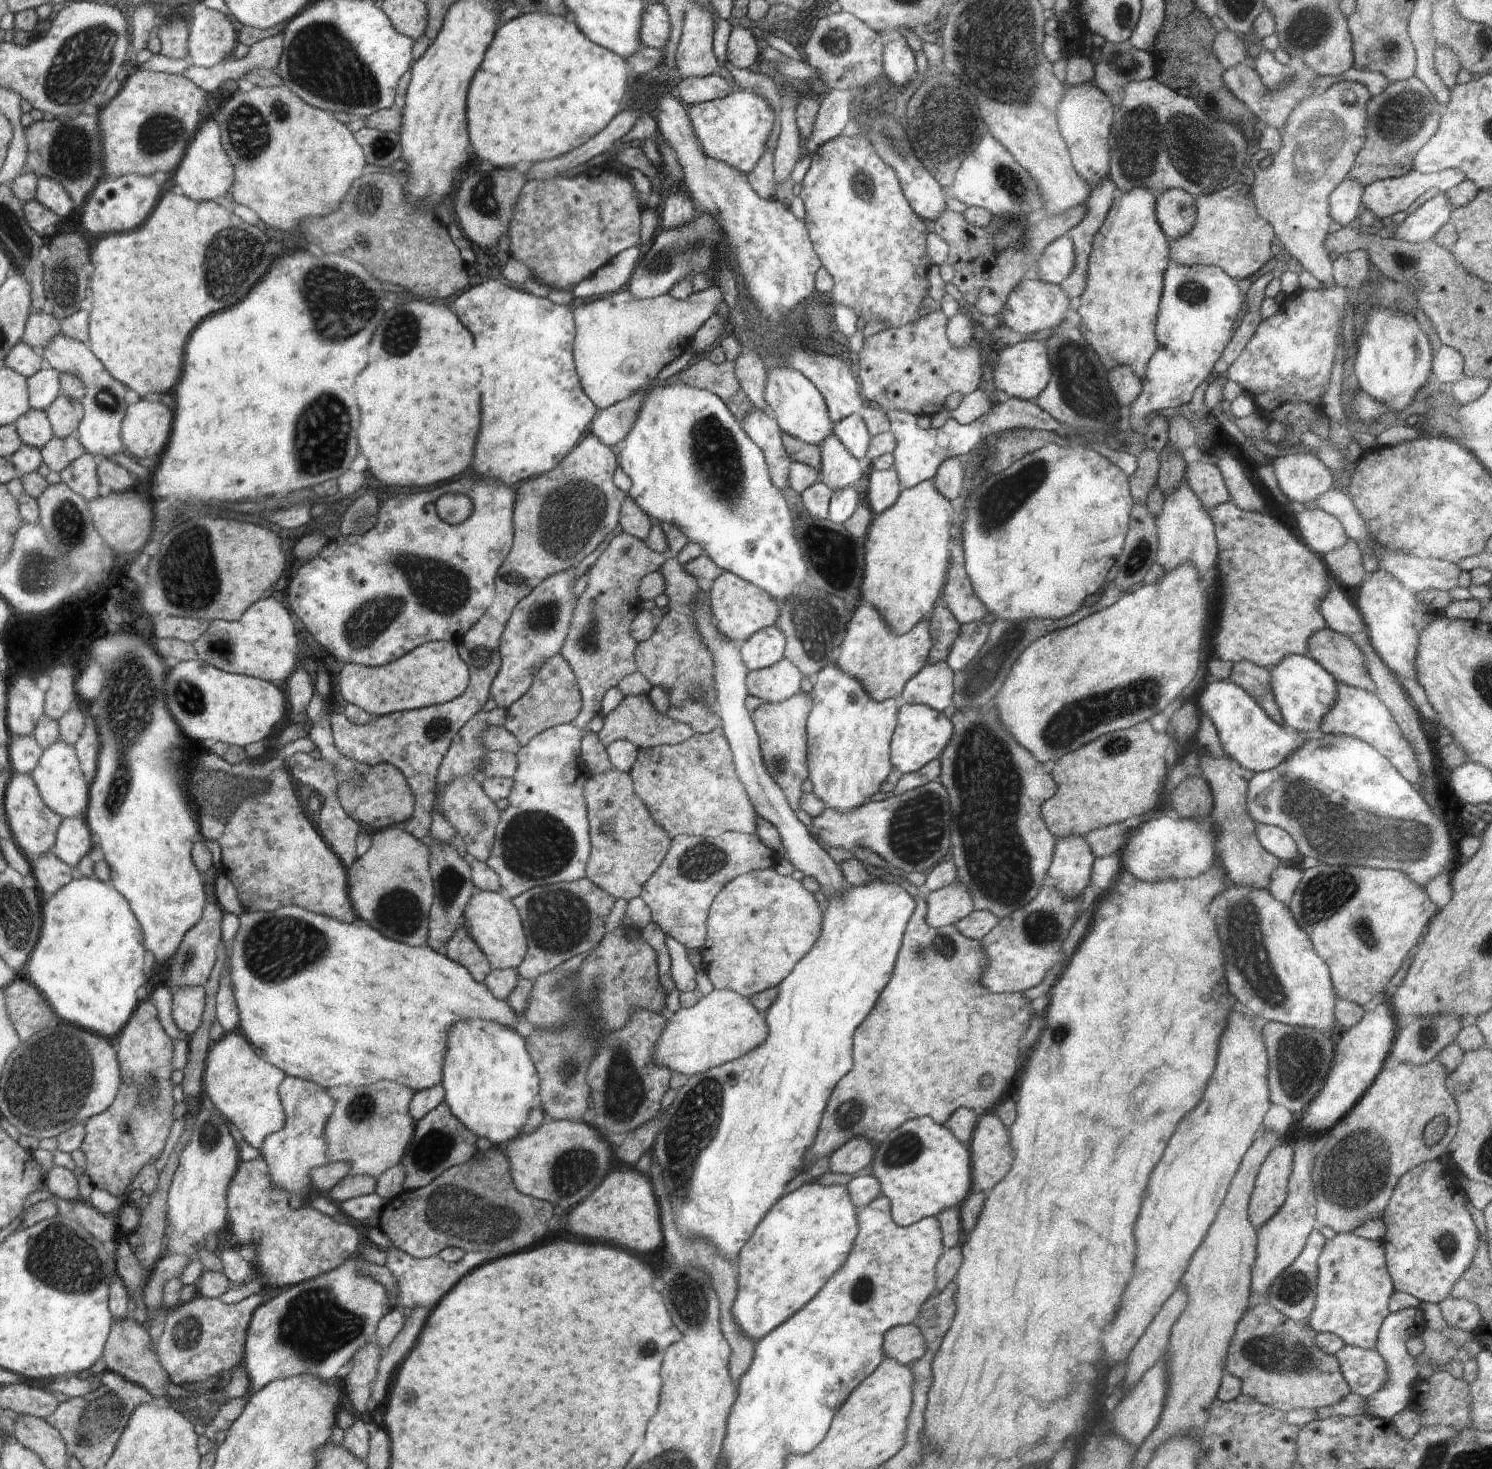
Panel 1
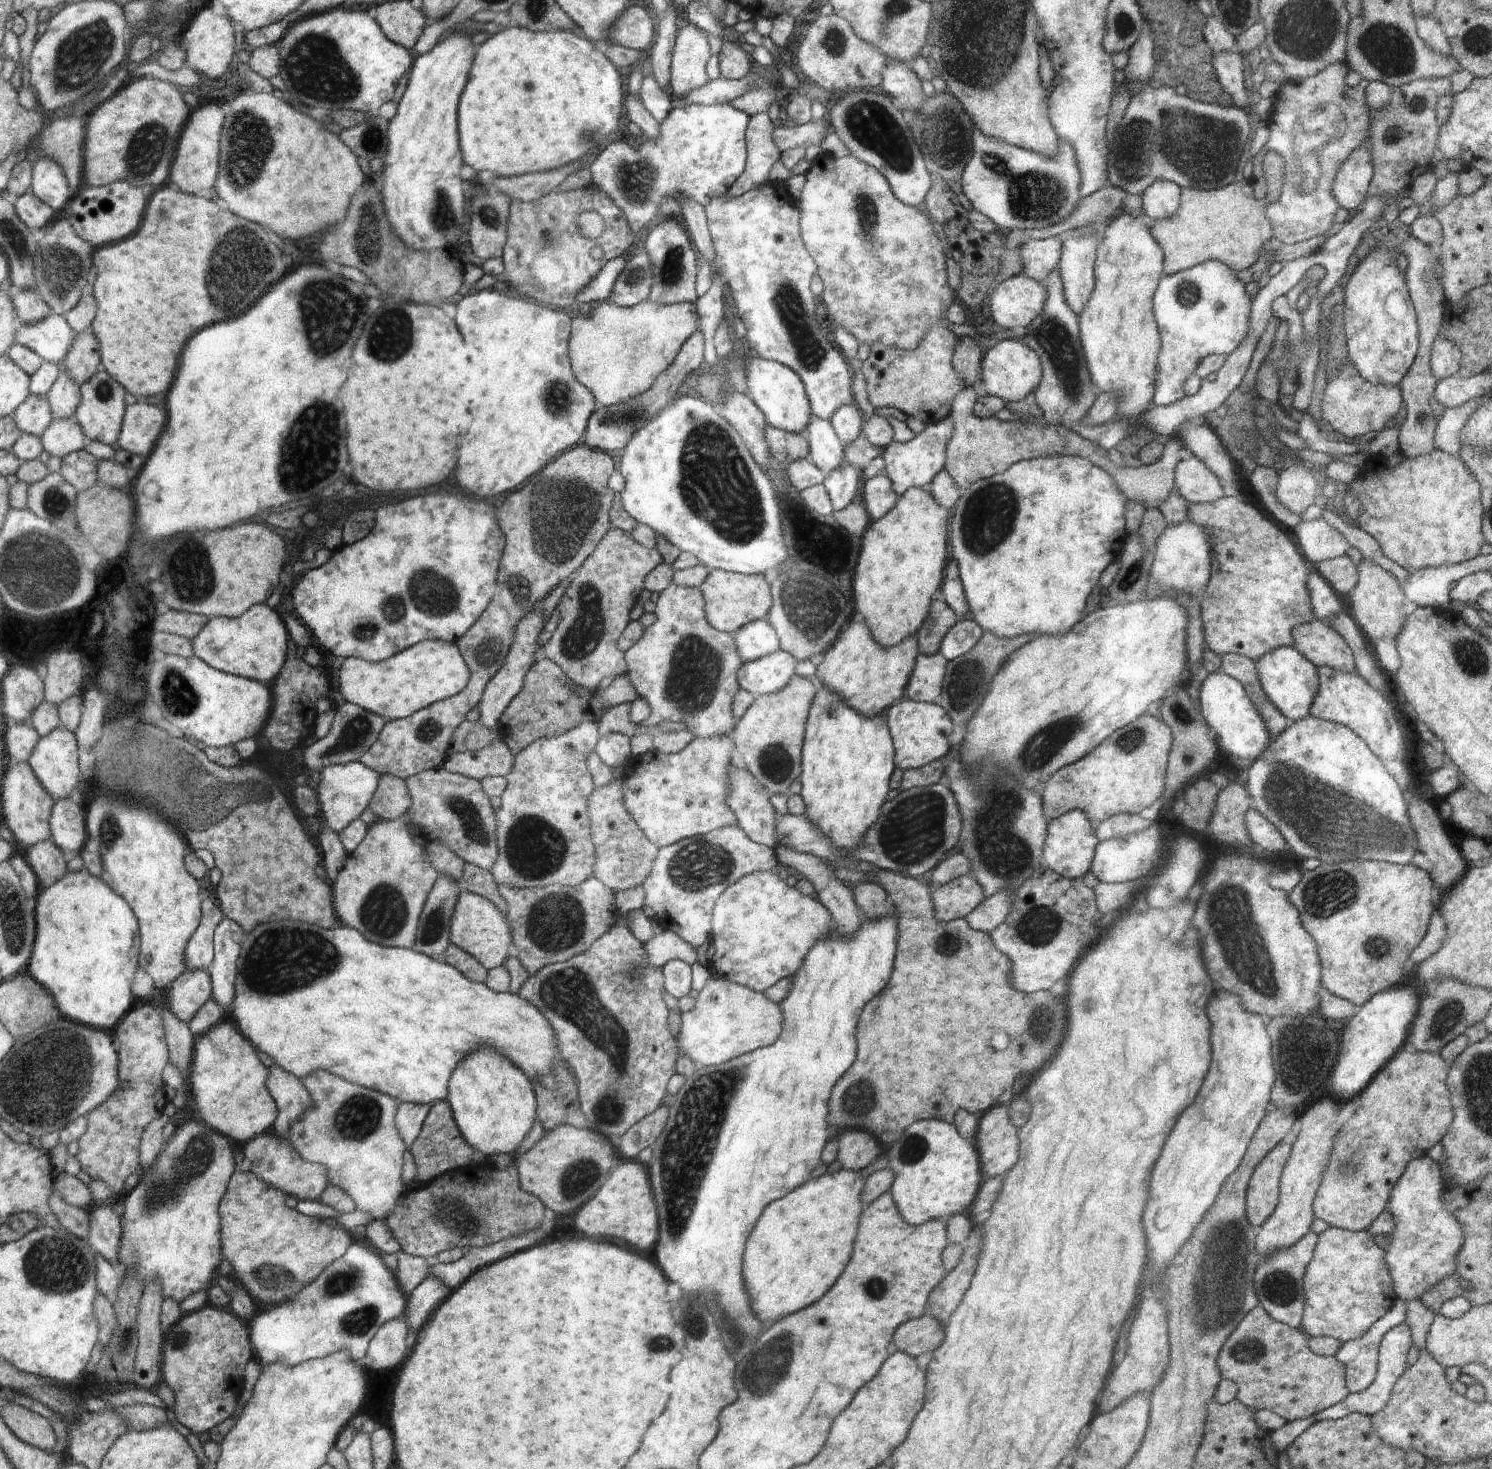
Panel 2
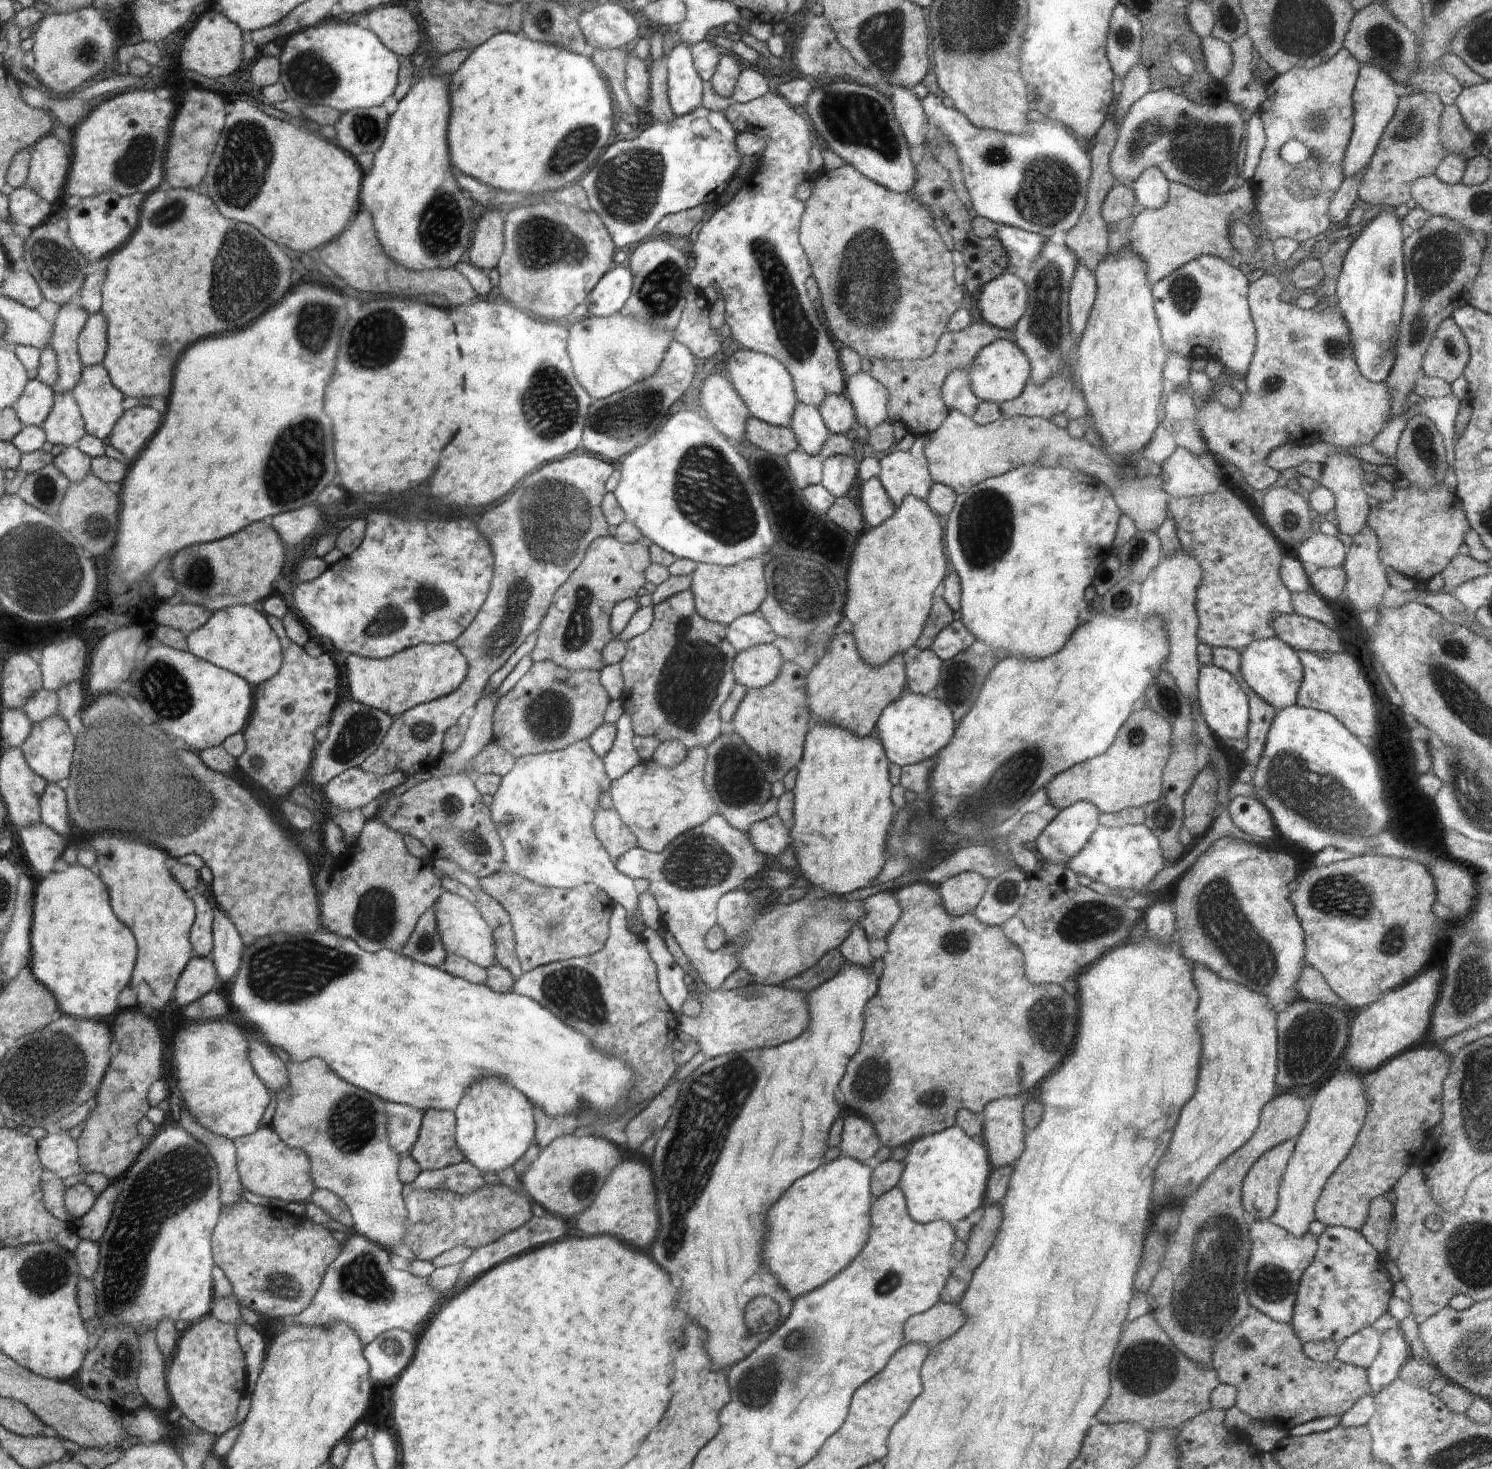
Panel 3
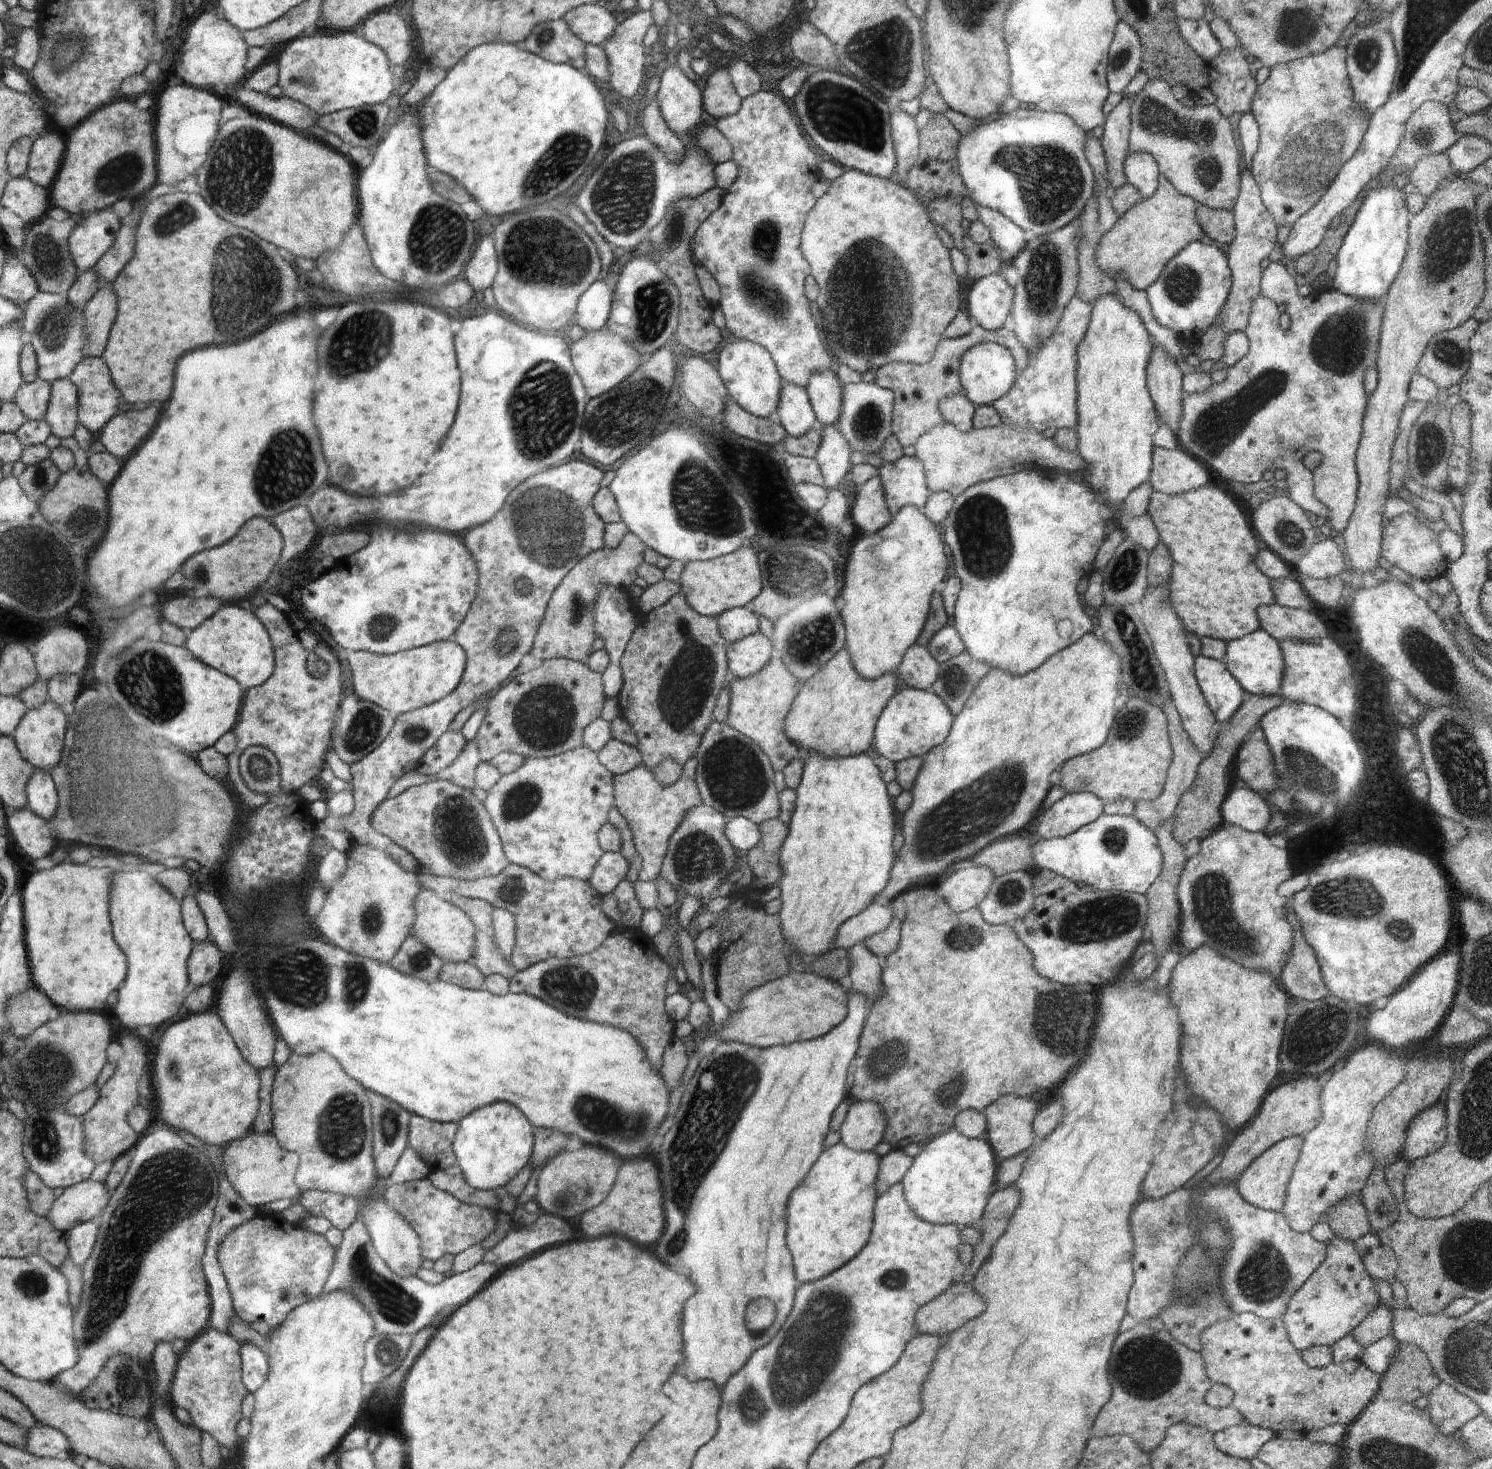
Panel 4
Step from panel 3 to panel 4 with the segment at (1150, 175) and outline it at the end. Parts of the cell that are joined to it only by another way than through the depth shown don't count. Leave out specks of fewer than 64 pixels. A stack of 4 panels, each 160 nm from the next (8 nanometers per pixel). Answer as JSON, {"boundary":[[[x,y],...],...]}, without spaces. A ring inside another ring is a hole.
{"boundary":[[[1129,150],[1123,169],[1127,182],[1134,185],[1144,198],[1148,198],[1157,189],[1161,174],[1149,152]]]}

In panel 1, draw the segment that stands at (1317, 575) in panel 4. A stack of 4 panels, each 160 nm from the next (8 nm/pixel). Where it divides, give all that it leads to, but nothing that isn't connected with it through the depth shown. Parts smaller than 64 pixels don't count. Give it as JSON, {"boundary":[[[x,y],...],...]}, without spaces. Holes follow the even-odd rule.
{"boundary":[[[1305,509],[1296,514],[1296,524],[1304,544],[1316,554],[1336,550],[1348,542],[1340,521],[1322,509]]]}

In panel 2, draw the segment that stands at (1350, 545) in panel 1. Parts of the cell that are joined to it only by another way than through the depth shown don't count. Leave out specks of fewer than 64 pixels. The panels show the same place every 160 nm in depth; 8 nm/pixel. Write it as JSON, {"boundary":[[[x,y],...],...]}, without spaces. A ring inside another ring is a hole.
{"boundary":[[[1347,555],[1323,560],[1316,565],[1318,572],[1341,598],[1348,598],[1358,582],[1357,565]]]}

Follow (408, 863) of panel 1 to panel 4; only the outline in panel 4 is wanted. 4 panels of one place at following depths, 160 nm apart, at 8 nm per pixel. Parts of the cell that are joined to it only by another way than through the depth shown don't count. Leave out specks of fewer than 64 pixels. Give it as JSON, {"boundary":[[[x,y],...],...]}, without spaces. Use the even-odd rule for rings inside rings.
{"boundary":[[[358,845],[346,856],[347,869],[333,886],[332,892],[326,896],[324,907],[314,922],[318,926],[317,932],[323,940],[346,952],[388,965],[390,959],[394,958],[399,948],[406,942],[411,928],[414,927],[415,900],[423,888],[423,885],[419,884],[419,874],[408,872],[387,853],[380,849],[373,849],[370,845]]]}

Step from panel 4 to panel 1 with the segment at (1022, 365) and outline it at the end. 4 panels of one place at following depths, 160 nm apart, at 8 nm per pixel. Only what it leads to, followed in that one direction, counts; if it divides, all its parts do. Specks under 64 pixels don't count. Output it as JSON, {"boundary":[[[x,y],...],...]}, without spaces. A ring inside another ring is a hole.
{"boundary":[[[934,311],[899,329],[882,329],[864,342],[862,350],[856,355],[856,366],[860,371],[860,384],[864,398],[878,402],[882,410],[914,413],[916,416],[932,416],[943,410],[946,398],[953,392],[970,395],[978,389],[982,369],[978,344],[955,347],[947,339],[947,316],[941,311]]]}

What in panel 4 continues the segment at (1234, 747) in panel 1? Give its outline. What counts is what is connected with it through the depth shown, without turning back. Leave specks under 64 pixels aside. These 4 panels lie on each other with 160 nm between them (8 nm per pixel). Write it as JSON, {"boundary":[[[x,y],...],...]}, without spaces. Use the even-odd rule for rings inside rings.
{"boundary":[[[1200,654],[1195,657],[1194,668],[1198,686],[1218,723],[1222,724],[1241,707],[1245,690],[1222,661]]]}

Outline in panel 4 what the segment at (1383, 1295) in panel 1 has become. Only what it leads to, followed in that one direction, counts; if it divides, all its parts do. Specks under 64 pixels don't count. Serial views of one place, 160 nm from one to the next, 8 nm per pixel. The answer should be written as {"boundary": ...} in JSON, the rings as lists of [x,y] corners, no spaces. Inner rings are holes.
{"boundary":[[[1335,1236],[1327,1243],[1322,1264],[1292,1295],[1281,1319],[1291,1343],[1299,1351],[1316,1345],[1331,1347],[1341,1338],[1350,1335],[1379,1302],[1375,1284],[1366,1272],[1354,1242]]]}

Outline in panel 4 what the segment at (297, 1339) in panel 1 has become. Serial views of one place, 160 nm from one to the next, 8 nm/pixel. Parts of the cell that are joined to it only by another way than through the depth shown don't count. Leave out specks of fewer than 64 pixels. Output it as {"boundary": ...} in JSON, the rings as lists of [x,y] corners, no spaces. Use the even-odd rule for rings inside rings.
{"boundary":[[[363,1214],[347,1230],[343,1231],[343,1239],[336,1251],[334,1270],[327,1278],[324,1293],[348,1291],[371,1312],[375,1323],[375,1334],[399,1334],[416,1336],[420,1331],[439,1324],[446,1310],[454,1312],[458,1306],[468,1302],[474,1294],[478,1294],[498,1272],[500,1268],[494,1263],[478,1263],[470,1270],[461,1273],[450,1273],[437,1285],[432,1285],[420,1277],[401,1277],[396,1274],[377,1252],[371,1240],[370,1230],[363,1221]]]}

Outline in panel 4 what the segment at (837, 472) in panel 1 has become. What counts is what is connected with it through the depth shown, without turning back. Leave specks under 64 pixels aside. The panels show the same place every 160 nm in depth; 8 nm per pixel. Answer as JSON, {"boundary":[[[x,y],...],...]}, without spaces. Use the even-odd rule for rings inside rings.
{"boundary":[[[783,381],[776,414],[784,430],[793,437],[804,434],[817,423],[806,389],[788,381]]]}

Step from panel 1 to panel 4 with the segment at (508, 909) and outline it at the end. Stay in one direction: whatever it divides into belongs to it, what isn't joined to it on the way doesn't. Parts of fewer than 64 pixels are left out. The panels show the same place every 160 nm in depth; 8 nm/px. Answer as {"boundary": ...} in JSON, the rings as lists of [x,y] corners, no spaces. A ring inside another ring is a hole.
{"boundary":[[[422,890],[415,900],[416,920],[409,934],[418,937],[443,962],[464,962],[476,956],[476,928],[471,918],[460,907],[444,900],[431,890]]]}

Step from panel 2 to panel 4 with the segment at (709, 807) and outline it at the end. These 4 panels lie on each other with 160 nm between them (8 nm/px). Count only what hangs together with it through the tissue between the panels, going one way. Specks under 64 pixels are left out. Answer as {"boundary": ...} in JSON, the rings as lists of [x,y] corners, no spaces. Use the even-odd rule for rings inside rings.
{"boundary":[[[688,759],[683,764],[683,776],[671,786],[663,786],[654,780],[654,775],[644,767],[636,767],[621,775],[614,775],[614,806],[626,818],[634,832],[637,851],[643,858],[643,868],[639,878],[654,881],[662,873],[663,859],[666,858],[670,838],[682,824],[691,808],[702,804],[702,793],[699,791],[695,776],[698,772],[698,760]]]}

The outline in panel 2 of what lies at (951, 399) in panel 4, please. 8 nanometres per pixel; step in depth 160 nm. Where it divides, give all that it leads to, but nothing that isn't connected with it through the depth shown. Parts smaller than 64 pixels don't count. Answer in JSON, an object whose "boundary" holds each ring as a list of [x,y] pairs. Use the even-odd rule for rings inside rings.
{"boundary":[[[958,337],[954,345],[954,352],[952,355],[952,364],[954,370],[961,376],[966,387],[980,384],[980,378],[978,377],[981,372],[981,358],[980,347],[976,345],[976,342],[969,337]]]}

